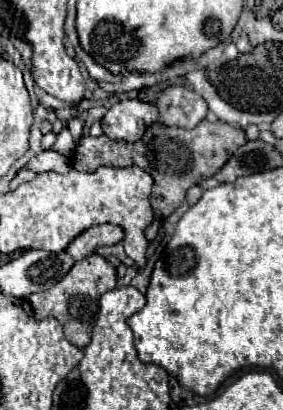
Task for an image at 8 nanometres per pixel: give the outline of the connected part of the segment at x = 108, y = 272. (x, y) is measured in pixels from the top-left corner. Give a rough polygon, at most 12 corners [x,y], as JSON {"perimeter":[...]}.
{"perimeter":[[102,255],[78,261],[50,291],[28,301],[86,347],[100,295],[116,287]]}

